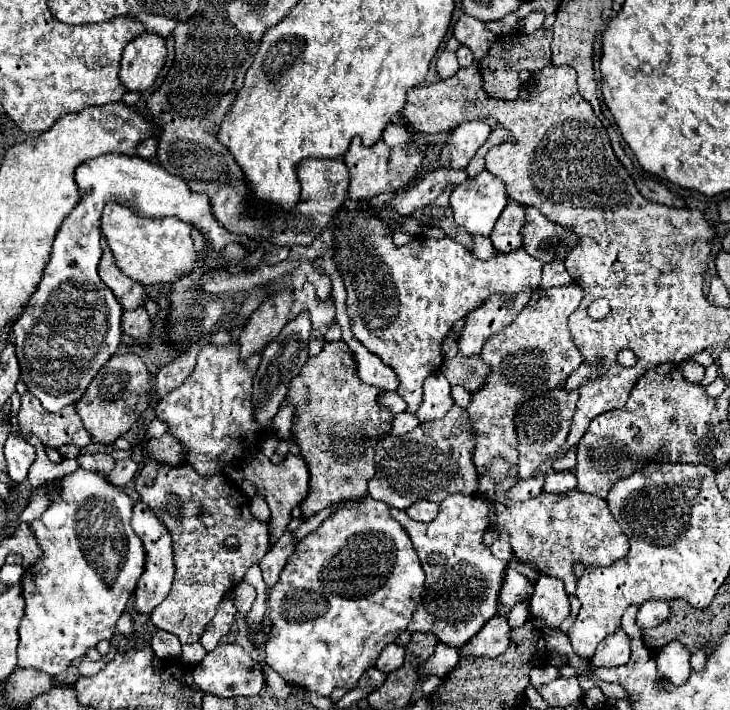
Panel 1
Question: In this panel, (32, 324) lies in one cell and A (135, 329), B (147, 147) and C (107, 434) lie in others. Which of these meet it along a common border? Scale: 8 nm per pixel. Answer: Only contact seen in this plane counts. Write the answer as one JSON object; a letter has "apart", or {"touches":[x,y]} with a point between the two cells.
{"A":{"touches":[120,321]},"B":{"touches":[142,157]},"C":{"touches":[94,376]}}

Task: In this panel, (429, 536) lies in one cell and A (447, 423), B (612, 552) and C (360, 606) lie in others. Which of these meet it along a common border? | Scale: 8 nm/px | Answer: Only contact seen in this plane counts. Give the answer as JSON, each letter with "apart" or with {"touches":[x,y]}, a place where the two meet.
{"A":{"touches":[458,493]},"B":{"touches":[487,515]},"C":{"touches":[418,558]}}

